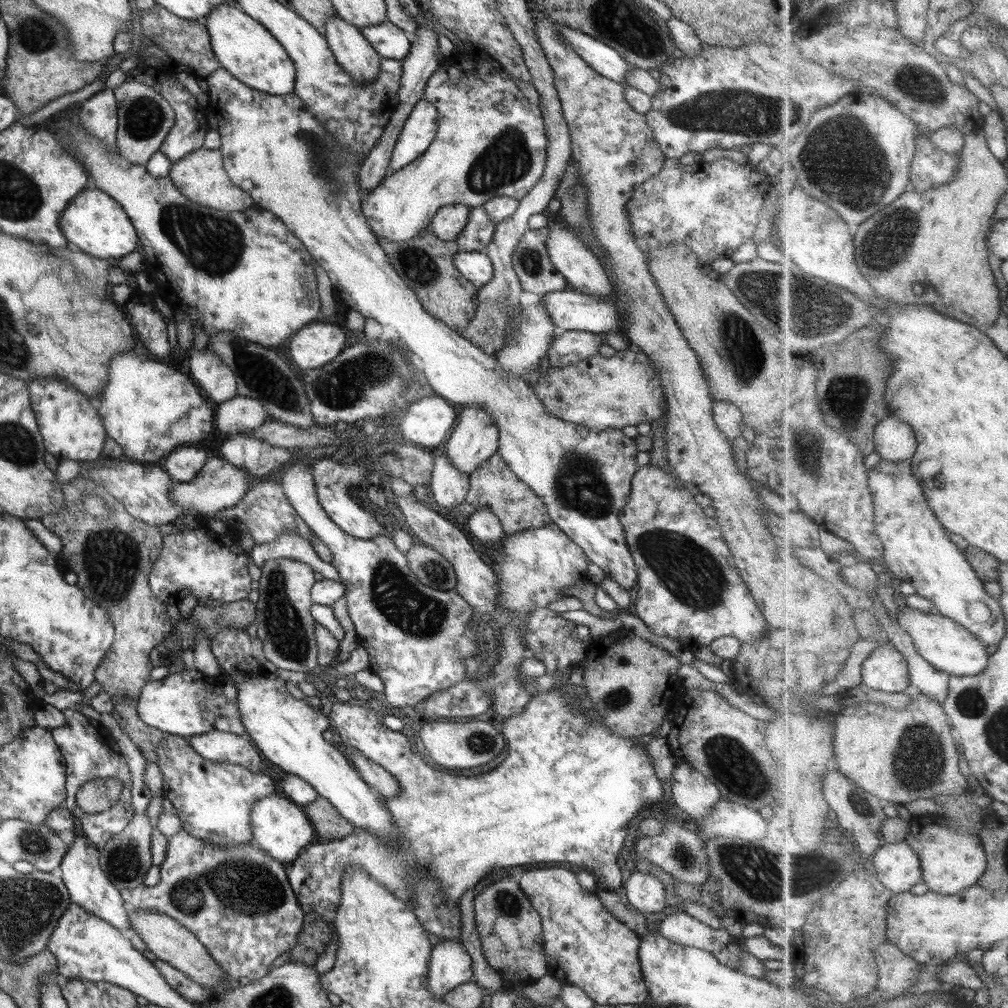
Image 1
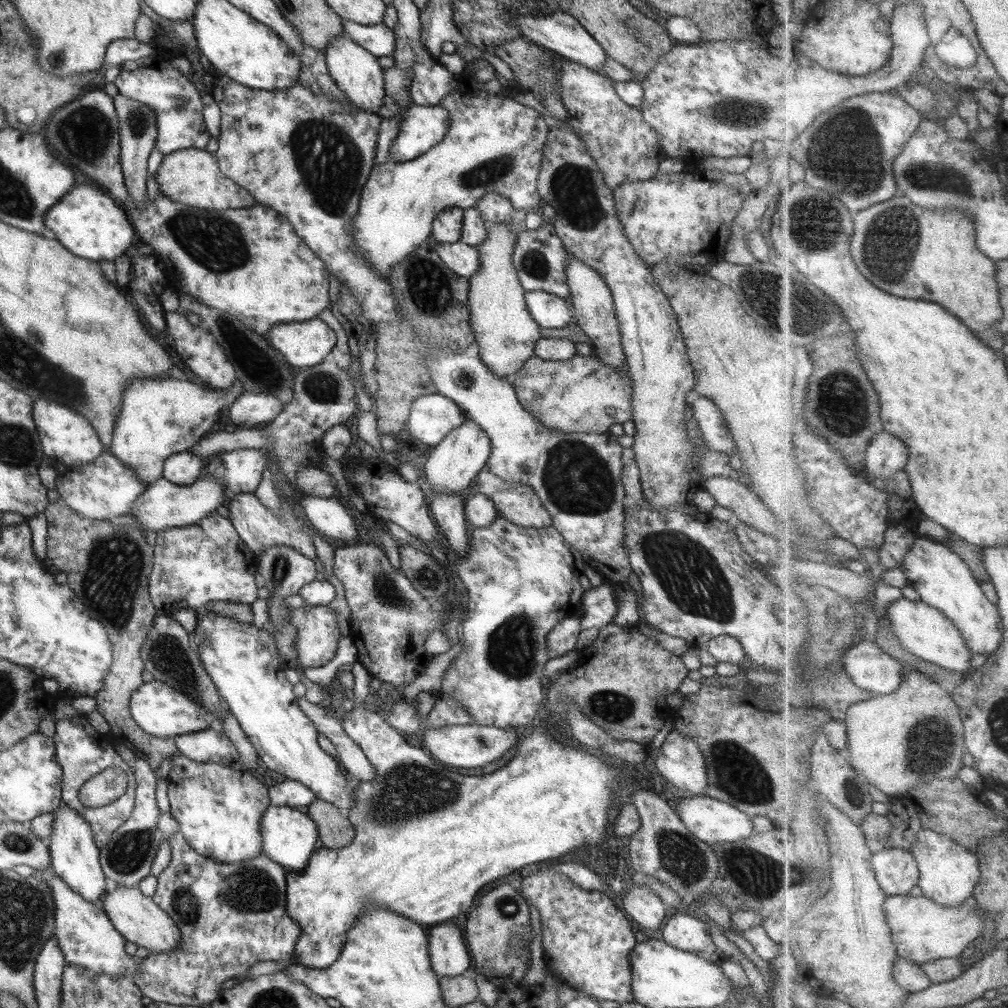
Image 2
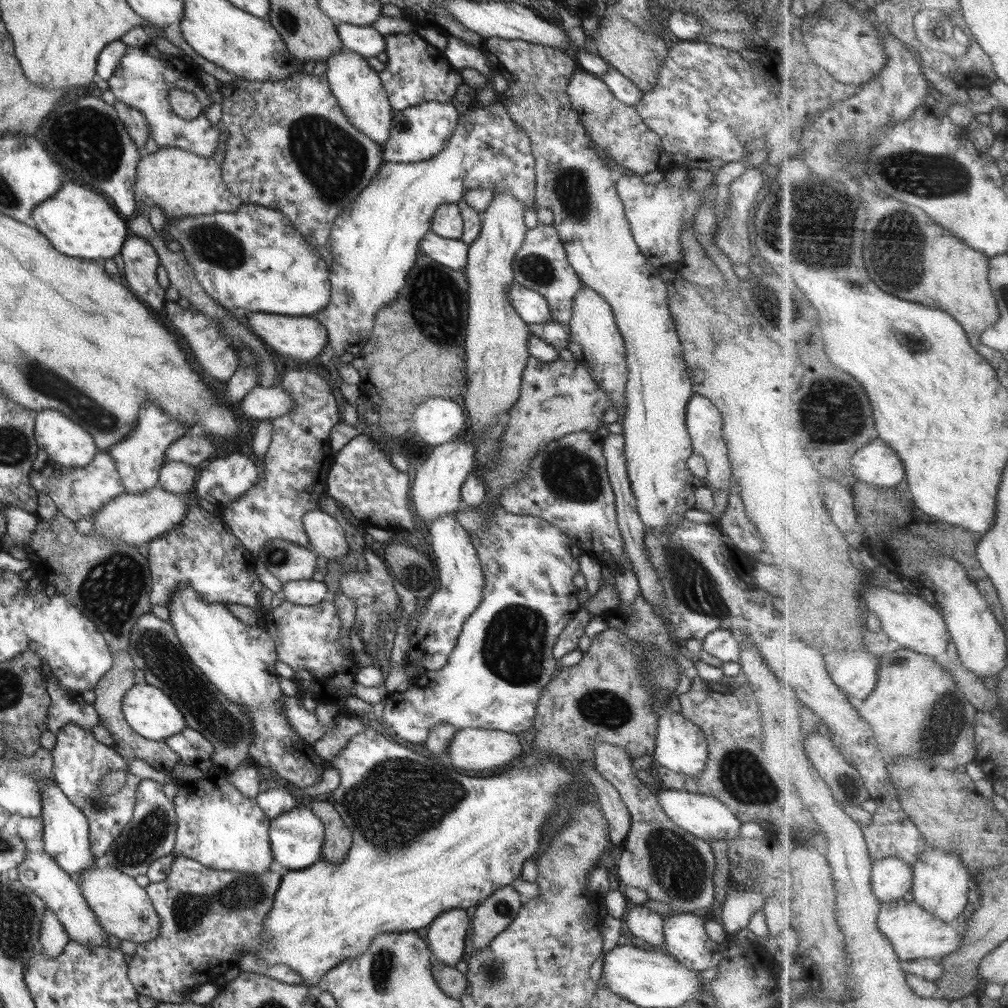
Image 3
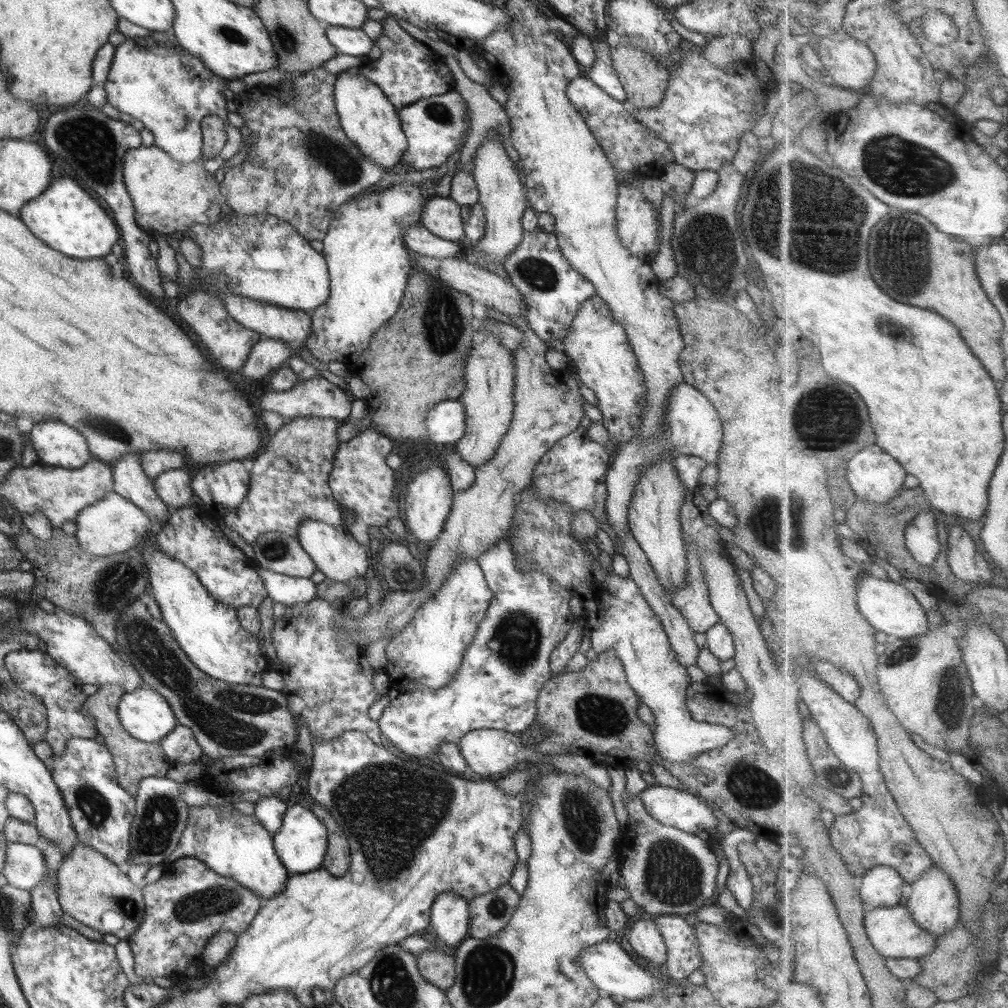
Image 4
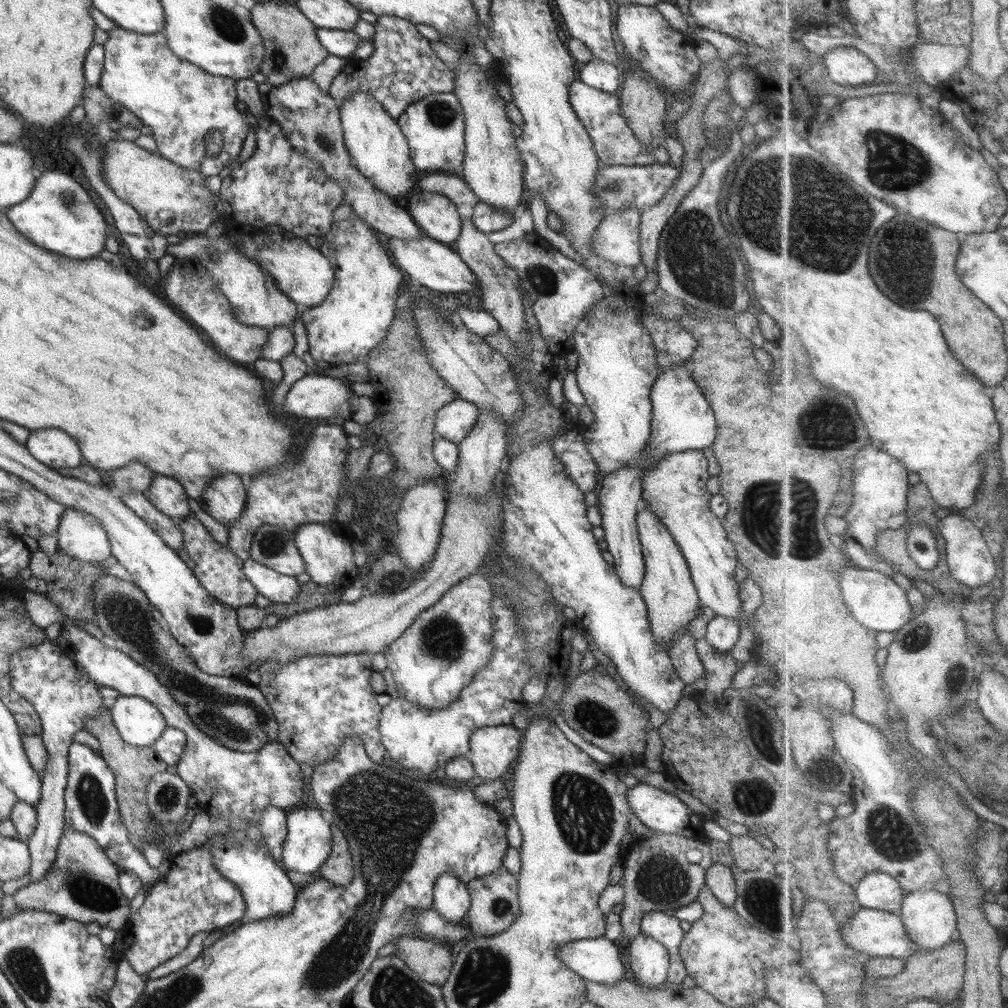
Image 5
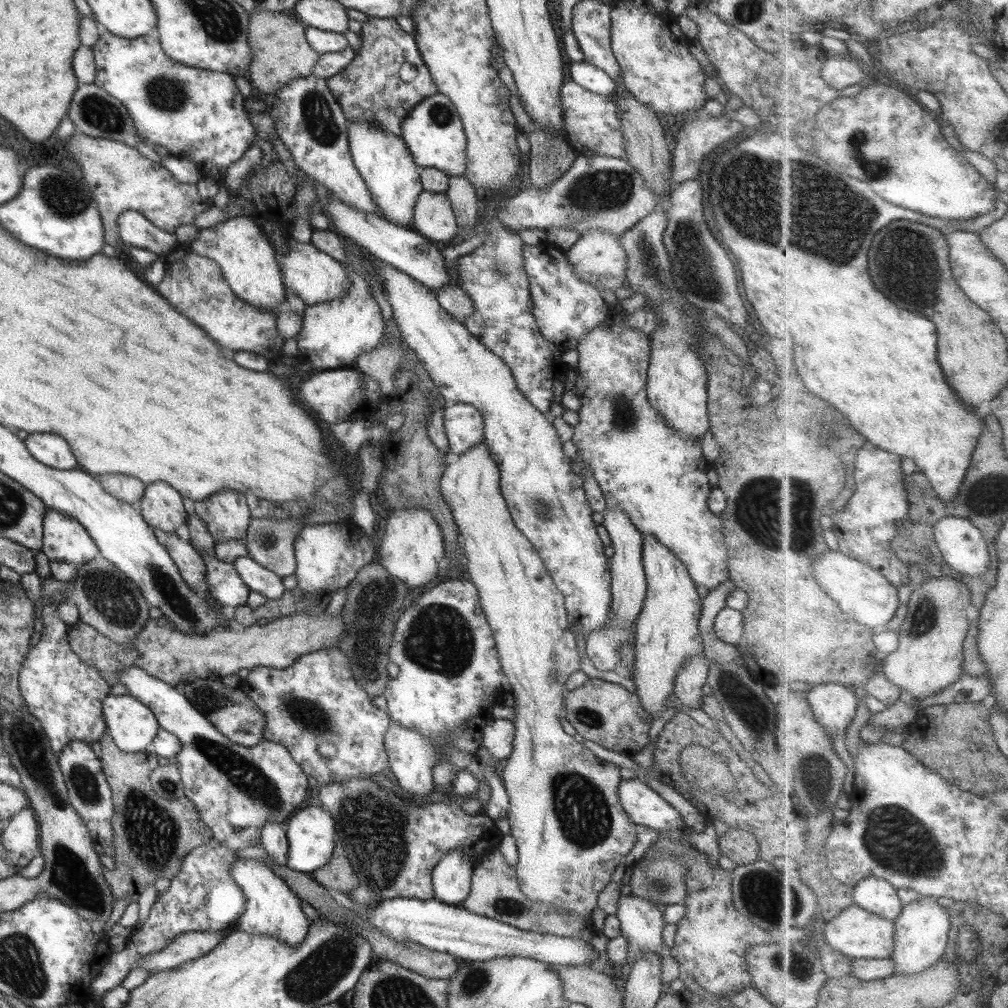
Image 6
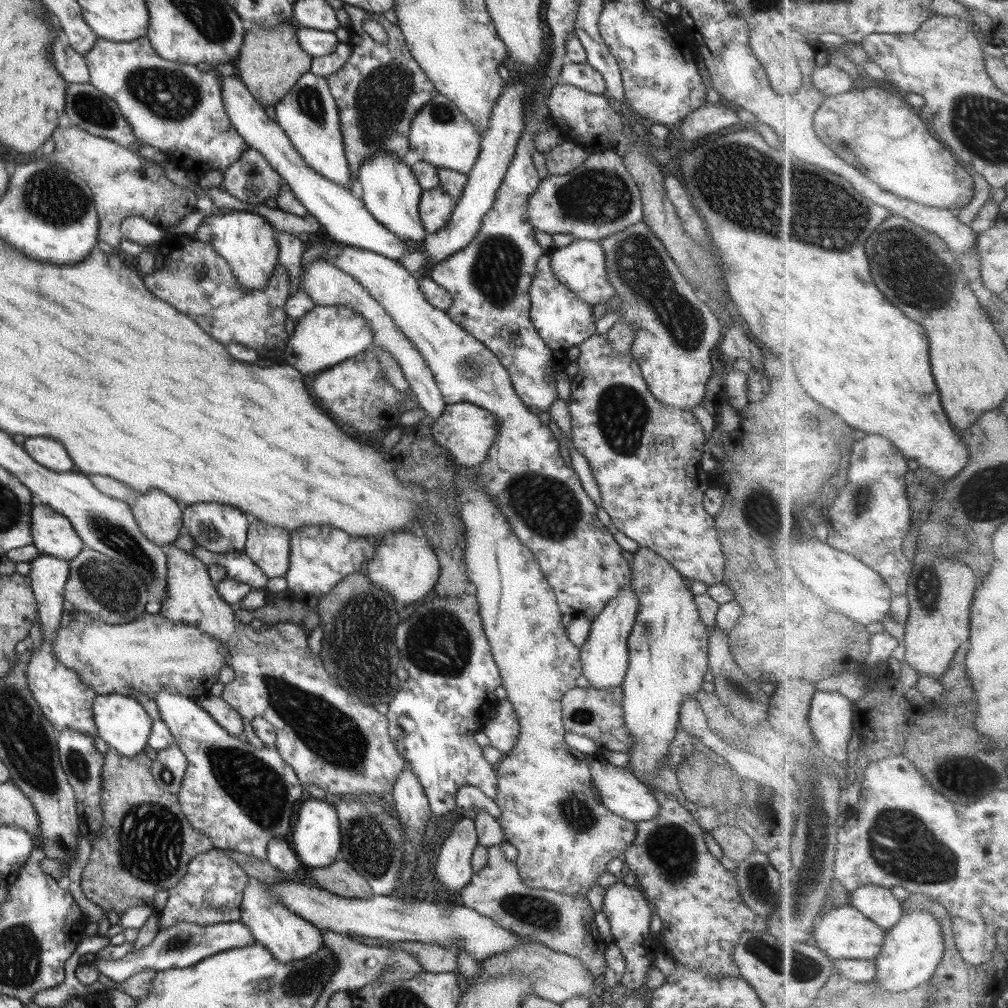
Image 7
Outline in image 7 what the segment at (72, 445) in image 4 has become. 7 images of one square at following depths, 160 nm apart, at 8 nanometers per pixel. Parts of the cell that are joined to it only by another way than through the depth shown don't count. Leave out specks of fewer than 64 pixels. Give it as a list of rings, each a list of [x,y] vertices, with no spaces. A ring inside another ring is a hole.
[[[26,437],[23,447],[26,452],[48,470],[70,473],[74,470],[73,460],[67,450],[52,438]]]

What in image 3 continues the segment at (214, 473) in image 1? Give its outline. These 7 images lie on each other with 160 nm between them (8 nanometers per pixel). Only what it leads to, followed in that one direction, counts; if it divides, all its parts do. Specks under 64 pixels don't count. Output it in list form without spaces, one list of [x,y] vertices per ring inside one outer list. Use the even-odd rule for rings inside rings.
[[[159,485],[142,494],[122,493],[102,505],[102,508],[92,516],[94,518],[93,530],[112,542],[121,540],[130,546],[140,547],[180,522],[187,513],[190,503],[200,506],[197,502],[198,497],[200,496],[194,490],[184,494],[172,494]]]

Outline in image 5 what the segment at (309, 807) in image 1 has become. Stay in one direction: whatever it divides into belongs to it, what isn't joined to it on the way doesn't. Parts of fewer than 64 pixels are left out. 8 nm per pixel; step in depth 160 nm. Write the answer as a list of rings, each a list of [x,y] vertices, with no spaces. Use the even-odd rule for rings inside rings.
[[[330,822],[330,828],[332,833],[331,854],[319,868],[318,874],[335,886],[348,886],[354,877],[350,846],[344,834],[336,826],[332,826],[332,822]]]

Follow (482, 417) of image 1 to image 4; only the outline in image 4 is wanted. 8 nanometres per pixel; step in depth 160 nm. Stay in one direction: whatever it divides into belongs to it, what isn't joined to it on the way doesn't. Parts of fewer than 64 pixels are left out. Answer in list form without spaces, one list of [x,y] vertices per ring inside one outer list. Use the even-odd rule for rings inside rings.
[[[434,464],[428,470],[420,472],[408,486],[408,492],[404,496],[404,526],[422,542],[433,542],[441,535],[455,492],[450,479],[442,465]]]

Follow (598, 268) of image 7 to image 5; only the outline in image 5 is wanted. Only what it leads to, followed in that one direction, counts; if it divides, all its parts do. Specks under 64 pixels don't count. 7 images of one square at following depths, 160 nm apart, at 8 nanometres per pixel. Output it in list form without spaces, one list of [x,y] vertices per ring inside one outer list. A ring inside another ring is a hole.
[[[627,208],[604,216],[591,236],[591,250],[603,260],[622,266],[638,266],[640,211]]]

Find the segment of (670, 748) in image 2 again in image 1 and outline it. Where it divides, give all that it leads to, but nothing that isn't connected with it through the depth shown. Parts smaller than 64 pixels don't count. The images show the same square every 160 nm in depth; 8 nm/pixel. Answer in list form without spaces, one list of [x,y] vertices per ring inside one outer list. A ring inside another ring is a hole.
[[[677,757],[675,764],[669,780],[674,804],[695,820],[706,818],[712,807],[722,799],[718,787],[688,760]]]

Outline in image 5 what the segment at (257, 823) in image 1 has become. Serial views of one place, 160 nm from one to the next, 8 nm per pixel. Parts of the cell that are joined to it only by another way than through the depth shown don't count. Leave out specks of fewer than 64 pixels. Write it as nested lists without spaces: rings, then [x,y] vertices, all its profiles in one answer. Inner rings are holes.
[[[294,808],[288,810],[286,818],[287,834],[280,858],[289,870],[302,874],[316,874],[331,854],[332,833],[328,816],[320,810]]]

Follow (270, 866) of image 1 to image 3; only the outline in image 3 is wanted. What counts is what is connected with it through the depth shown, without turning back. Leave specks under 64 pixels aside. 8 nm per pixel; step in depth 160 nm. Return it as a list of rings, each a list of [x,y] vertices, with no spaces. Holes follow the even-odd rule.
[[[176,857],[171,864],[170,875],[162,882],[150,883],[145,890],[154,910],[159,916],[159,935],[152,942],[137,944],[136,954],[127,968],[130,982],[138,993],[151,996],[159,1002],[180,1004],[191,1001],[187,994],[206,983],[214,983],[229,968],[237,966],[245,953],[260,950],[263,939],[263,920],[272,906],[281,877],[276,872],[264,875],[214,870],[196,862],[192,858]]]

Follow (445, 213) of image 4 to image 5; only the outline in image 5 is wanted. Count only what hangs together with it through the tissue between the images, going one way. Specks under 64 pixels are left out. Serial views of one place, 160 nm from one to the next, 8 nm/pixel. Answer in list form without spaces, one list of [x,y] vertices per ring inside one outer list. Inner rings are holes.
[[[413,189],[404,205],[414,222],[430,238],[444,244],[458,238],[461,219],[457,204],[449,198],[424,189]]]

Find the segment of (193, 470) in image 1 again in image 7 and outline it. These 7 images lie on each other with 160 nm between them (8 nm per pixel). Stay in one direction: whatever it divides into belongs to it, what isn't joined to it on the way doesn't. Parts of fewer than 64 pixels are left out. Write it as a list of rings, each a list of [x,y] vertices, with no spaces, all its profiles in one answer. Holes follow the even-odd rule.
[[[161,490],[138,493],[131,511],[142,534],[158,546],[174,542],[184,532],[180,503]]]

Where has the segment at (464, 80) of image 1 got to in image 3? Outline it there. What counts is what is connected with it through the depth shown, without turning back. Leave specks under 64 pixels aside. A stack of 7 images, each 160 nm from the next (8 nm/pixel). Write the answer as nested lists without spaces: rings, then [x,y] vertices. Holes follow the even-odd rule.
[[[474,99],[469,110],[460,114],[458,127],[442,152],[430,160],[412,164],[383,161],[370,184],[334,219],[327,242],[332,254],[328,275],[330,302],[312,316],[326,327],[326,348],[332,350],[336,357],[344,353],[356,356],[370,339],[376,313],[392,304],[406,284],[408,272],[412,270],[416,256],[421,254],[420,241],[430,231],[431,218],[438,206],[457,203],[466,191],[482,187],[492,192],[504,189],[512,193],[526,209],[534,207],[535,160],[529,136],[510,118],[500,99],[489,106],[478,106]]]

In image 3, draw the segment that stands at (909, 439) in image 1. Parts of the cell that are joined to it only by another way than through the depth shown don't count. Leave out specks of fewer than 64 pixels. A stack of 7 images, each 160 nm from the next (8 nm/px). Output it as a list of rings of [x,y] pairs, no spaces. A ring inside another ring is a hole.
[[[881,436],[860,449],[853,458],[853,464],[856,478],[874,486],[897,487],[908,480],[908,469],[901,455]]]

